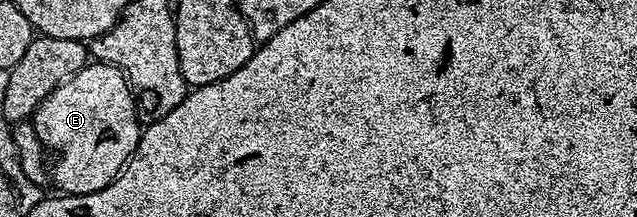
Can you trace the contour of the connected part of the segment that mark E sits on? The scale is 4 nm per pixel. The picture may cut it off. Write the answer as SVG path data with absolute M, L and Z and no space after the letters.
M87 63L76 75L56 87L44 99L44 103L40 103L32 120L36 135L40 135L40 143L44 143L46 150L53 156L54 153L58 156L58 166L52 169L53 184L58 184L62 188L59 190L71 197L95 193L111 185L118 178L118 172L125 167L128 158L136 151L143 131L125 73L114 65L101 63Z

